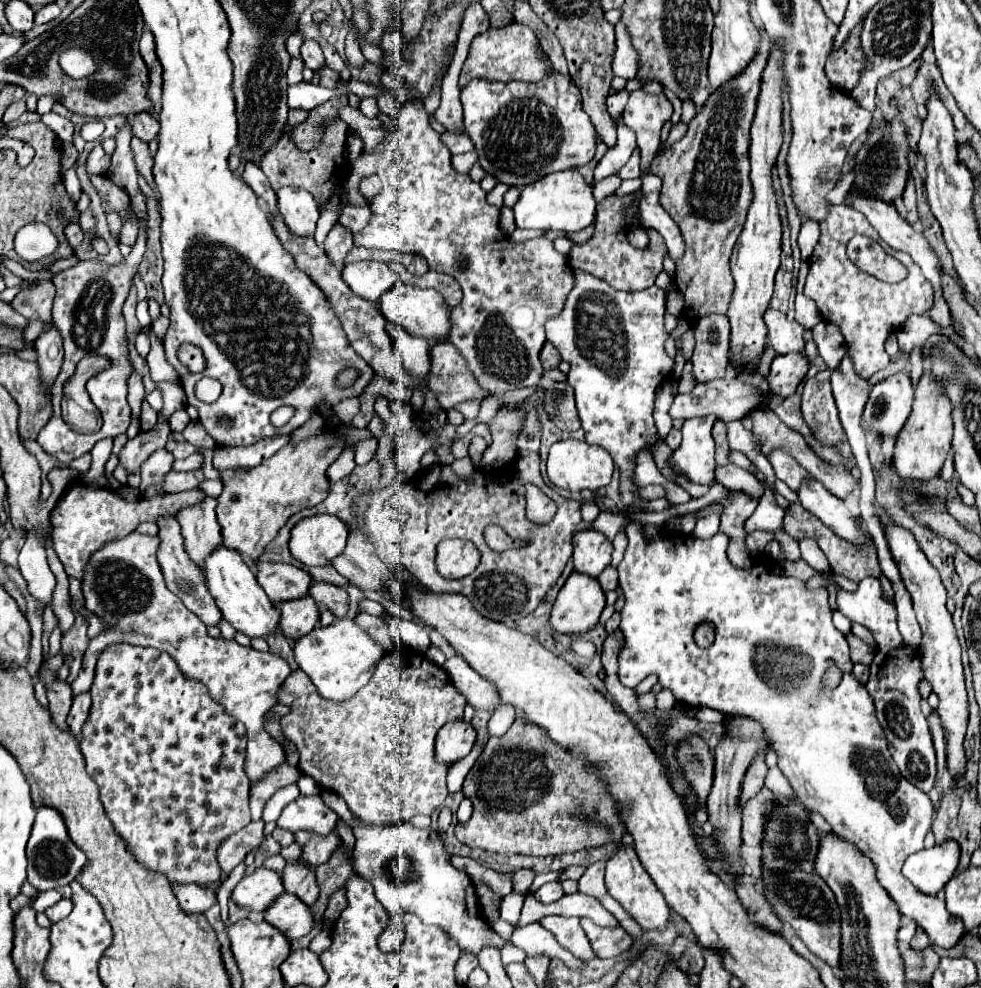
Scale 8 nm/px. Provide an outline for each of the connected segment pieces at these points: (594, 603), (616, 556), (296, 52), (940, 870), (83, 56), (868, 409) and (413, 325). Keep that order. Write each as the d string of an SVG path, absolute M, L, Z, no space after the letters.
M573 571L557 595L549 623L557 633L581 635L599 623L603 607L605 593L599 581Z
M619 531L619 533L615 535L615 539L613 539L613 561L611 561L613 567L617 568L617 563L621 561L625 547L627 547L627 535L625 535L623 531Z
M299 30L294 31L286 40L286 48L291 57L300 57L300 47L303 39Z
M947 841L931 849L923 849L907 857L903 865L903 875L913 883L913 887L925 895L937 895L945 883L955 875L959 863L959 845Z
M67 47L67 49L63 49L61 57L59 57L59 65L73 79L89 77L89 75L97 73L97 69L99 69L97 57L93 57L93 53L85 47Z
M899 371L869 391L865 405L865 423L881 437L895 437L905 425L913 403L913 383L905 371Z
M397 283L397 285L393 285L391 291L385 291L381 295L379 307L387 321L401 325L409 335L423 337L429 343L449 337L449 307L447 307L443 295L435 289L421 289L421 287Z

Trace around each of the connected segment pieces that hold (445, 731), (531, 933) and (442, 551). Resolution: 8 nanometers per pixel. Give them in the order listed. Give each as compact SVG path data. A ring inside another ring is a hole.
M449 721L437 733L435 755L437 761L445 765L453 765L455 761L469 755L475 743L475 729L471 723L465 721Z
M531 923L527 927L515 929L509 943L513 943L515 947L521 947L527 953L527 957L535 957L535 955L547 955L551 959L559 957L569 967L573 967L573 969L579 967L579 959L575 959L573 953L569 953L567 949L563 949L557 943L557 939L553 937L553 933L543 929L539 923Z
M443 539L437 545L435 565L441 577L461 579L471 575L479 565L481 553L471 541L463 539Z

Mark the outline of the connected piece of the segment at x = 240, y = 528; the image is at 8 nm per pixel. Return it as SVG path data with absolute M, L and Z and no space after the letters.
M319 433L301 441L299 445L285 445L269 461L249 471L225 471L223 493L217 497L217 521L221 525L223 545L247 557L255 563L271 543L279 529L297 511L279 509L307 509L325 501L329 493L329 481L325 477L327 467L343 451L345 443L335 433Z

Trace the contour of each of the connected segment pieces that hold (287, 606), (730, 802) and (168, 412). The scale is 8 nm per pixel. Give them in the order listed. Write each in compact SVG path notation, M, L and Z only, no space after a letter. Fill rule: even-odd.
M309 595L303 599L277 603L277 609L281 611L281 633L295 641L313 631L319 621L319 607Z
M737 719L737 727L731 727L731 735L725 735L723 741L715 749L715 771L713 771L713 787L707 797L707 809L709 809L709 821L715 827L715 837L717 841L725 847L729 853L729 859L725 861L713 861L711 869L717 873L727 885L733 885L735 881L741 881L741 871L743 871L743 861L737 857L737 851L741 849L741 813L737 807L737 795L741 791L741 781L743 775L753 761L755 753L761 747L761 725L757 721L749 719ZM731 871L731 873L727 873Z
M159 383L159 389L163 391L163 415L165 419L169 419L175 411L185 409L187 407L187 399L185 399L185 391L181 385L171 385L171 383Z

